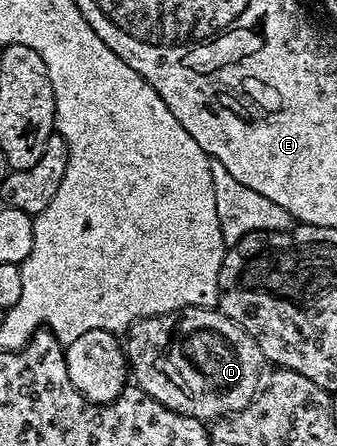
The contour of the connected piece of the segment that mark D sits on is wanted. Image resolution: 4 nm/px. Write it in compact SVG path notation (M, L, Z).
M188 305L184 309L178 309L175 313L161 313L158 317L144 317L142 320L134 322L126 330L126 356L130 377L134 382L135 388L146 391L146 395L150 395L150 399L158 399L158 403L162 403L162 407L166 407L170 411L178 411L187 417L197 417L205 423L212 423L217 419L230 417L232 414L245 409L256 397L256 394L260 392L262 388L260 372L266 368L266 362L262 351L258 347L258 343L254 343L254 339L250 339L250 335L246 335L246 331L242 331L242 327L238 327L238 323L234 323L234 319L230 319L225 313L221 313L219 308L203 309L193 305Z

